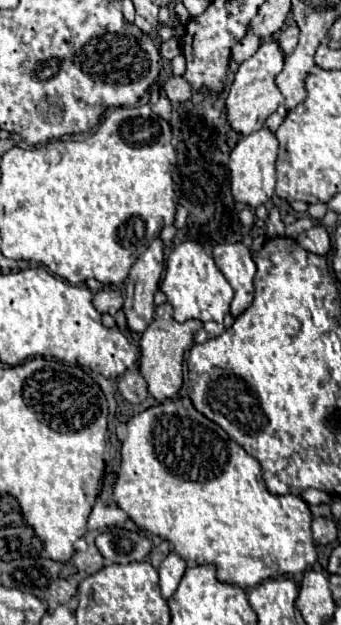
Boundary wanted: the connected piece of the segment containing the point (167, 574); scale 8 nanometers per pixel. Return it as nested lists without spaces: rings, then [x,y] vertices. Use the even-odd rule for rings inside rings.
[[[169,553],[163,559],[159,567],[159,579],[161,579],[161,595],[165,599],[169,599],[175,593],[185,569],[187,569],[187,563],[177,553]]]

